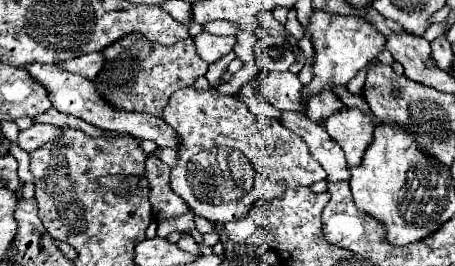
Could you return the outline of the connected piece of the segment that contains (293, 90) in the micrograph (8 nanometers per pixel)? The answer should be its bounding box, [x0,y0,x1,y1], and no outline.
[260,72,306,112]

